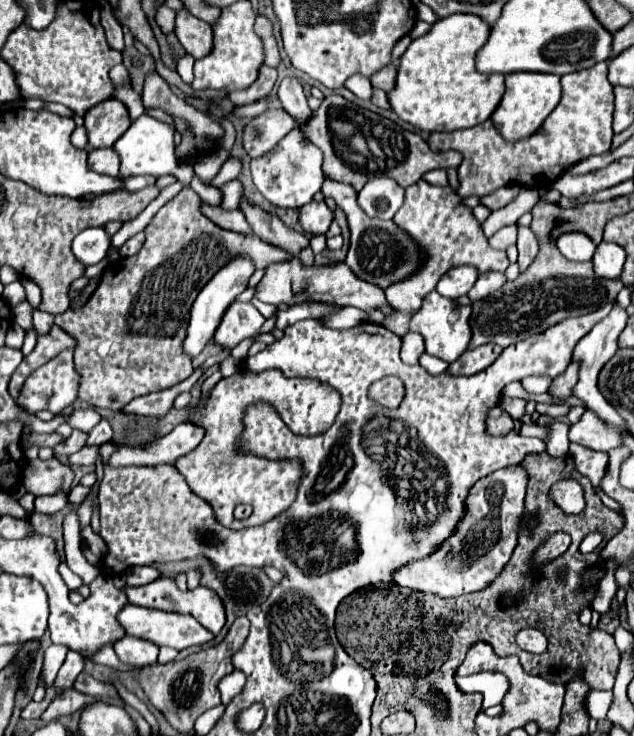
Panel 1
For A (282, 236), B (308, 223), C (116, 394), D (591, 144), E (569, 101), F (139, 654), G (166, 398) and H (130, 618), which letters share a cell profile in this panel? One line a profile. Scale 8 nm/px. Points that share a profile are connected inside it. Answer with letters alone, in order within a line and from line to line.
A
B
C
D E
F
G
H

